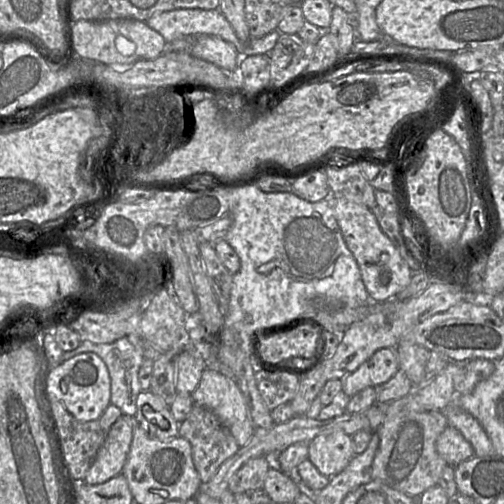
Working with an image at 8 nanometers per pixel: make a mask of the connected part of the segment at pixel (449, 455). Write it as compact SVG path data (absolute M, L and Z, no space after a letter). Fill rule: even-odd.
M448 425L437 438L436 451L453 467L474 456L472 445L451 425Z

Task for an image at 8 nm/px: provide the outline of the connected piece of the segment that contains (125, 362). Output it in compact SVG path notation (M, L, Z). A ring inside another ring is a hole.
M123 337L113 343L94 344L90 341L82 341L74 350L64 352L61 361L66 361L78 354L92 352L97 354L106 364L110 376L110 403L117 406L123 413L134 417L137 411L136 399L142 390L138 378L138 371L144 361L139 345L133 343L128 337Z

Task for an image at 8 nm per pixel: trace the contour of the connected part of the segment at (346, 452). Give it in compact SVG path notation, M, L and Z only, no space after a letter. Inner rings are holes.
M342 431L320 434L308 443L308 447L307 459L329 478L341 473L356 456L352 436Z

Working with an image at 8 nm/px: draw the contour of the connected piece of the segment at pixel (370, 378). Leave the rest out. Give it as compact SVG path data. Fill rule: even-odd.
M395 348L379 349L354 372L342 379L343 391L352 397L367 387L378 387L389 381L399 369Z

